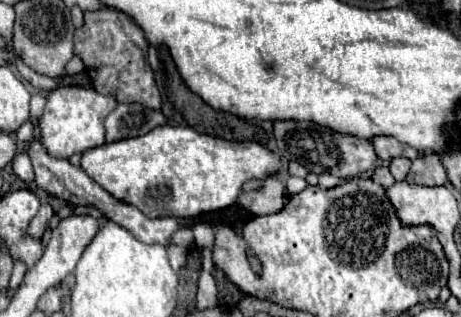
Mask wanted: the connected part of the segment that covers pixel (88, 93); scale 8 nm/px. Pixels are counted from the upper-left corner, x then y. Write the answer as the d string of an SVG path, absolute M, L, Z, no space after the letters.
M57 87L49 93L49 101L39 121L43 149L57 159L69 159L73 153L83 153L87 149L105 143L103 119L115 109L115 97L101 95L95 89L85 87Z

